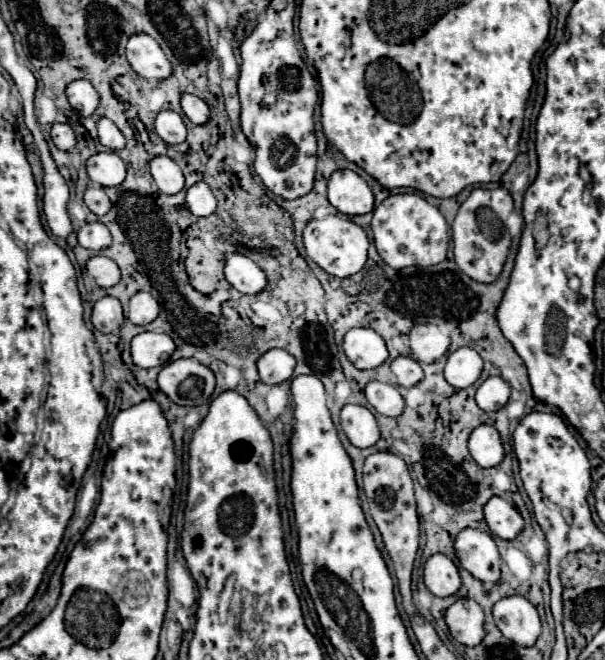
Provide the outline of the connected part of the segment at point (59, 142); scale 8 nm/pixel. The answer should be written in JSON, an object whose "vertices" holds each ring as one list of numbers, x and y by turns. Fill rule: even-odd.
{"vertices":[[56,123,56,125,52,127,50,137,52,137,54,145,56,145,58,149,62,149,62,151,72,151,72,149,76,147,76,135,74,135,72,127,66,125,66,123]]}

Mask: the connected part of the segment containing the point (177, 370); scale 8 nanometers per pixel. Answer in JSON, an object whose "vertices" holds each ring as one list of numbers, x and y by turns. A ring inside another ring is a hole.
{"vertices":[[178,359,162,367,158,373,160,389,176,405,204,405,216,389,216,377,210,367,194,359]]}

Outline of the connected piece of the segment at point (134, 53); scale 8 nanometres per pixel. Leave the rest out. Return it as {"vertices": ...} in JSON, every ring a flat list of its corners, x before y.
{"vertices":[[136,33,128,39,126,55,132,69,144,77,154,81,164,81,172,73,172,65,166,59,160,45,146,33]]}

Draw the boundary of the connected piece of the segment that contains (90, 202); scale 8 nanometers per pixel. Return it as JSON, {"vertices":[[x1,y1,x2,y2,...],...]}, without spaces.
{"vertices":[[90,185,84,193,84,203,88,205,88,209,92,213,96,213,98,217,106,215,110,211,110,199,106,197,104,189,100,185]]}

